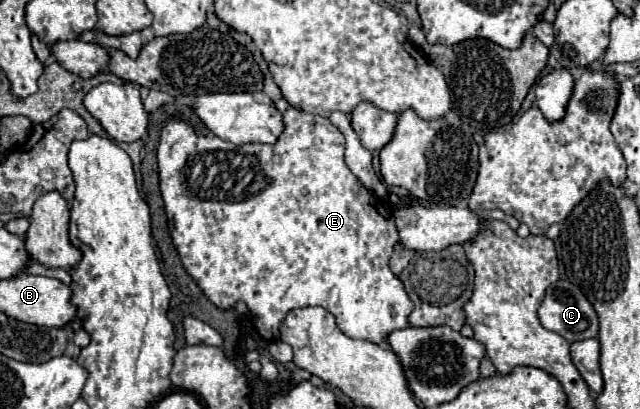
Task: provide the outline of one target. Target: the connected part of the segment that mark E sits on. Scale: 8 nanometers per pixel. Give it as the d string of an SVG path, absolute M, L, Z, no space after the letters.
M297 109L285 111L285 131L275 145L263 145L263 143L233 145L229 141L217 139L217 135L197 135L193 125L183 119L171 119L161 129L161 141L159 141L159 149L157 149L161 195L163 195L165 213L167 213L167 221L169 221L169 233L171 233L173 245L177 247L177 251L181 255L181 263L185 265L187 273L195 279L195 283L203 289L205 297L211 303L215 303L219 309L229 309L237 301L245 301L253 315L259 335L265 337L267 341L279 341L279 323L291 309L309 307L309 305L321 305L327 311L331 311L337 317L339 329L345 331L347 335L351 335L355 339L367 339L377 345L381 345L385 341L387 333L409 325L407 317L413 311L413 303L411 303L409 295L405 293L403 283L389 269L389 257L393 253L395 243L399 241L397 229L393 223L393 215L349 171L349 167L343 161L343 153L345 153L345 137L327 117L309 115L309 113L297 111Z

